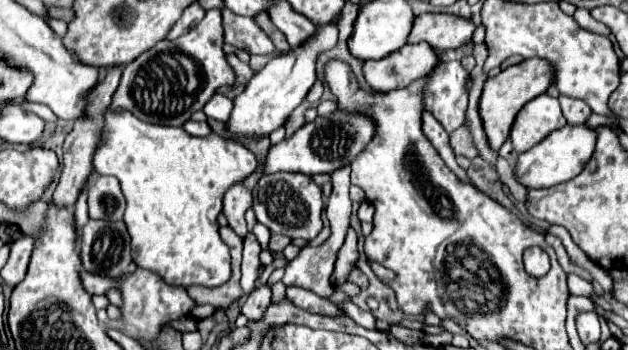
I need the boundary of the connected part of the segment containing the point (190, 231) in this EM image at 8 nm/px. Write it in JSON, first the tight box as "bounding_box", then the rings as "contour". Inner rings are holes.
{"bounding_box":[94,112,258,288],"contour":[[[106,112],[102,136],[106,144],[94,154],[94,168],[98,174],[116,176],[126,198],[124,222],[132,238],[132,260],[138,268],[158,274],[164,282],[174,286],[208,286],[216,288],[230,278],[230,252],[218,234],[218,214],[222,212],[222,198],[226,190],[240,178],[250,176],[258,162],[254,154],[240,142],[210,134],[196,138],[182,128],[146,124],[130,112]]]}

